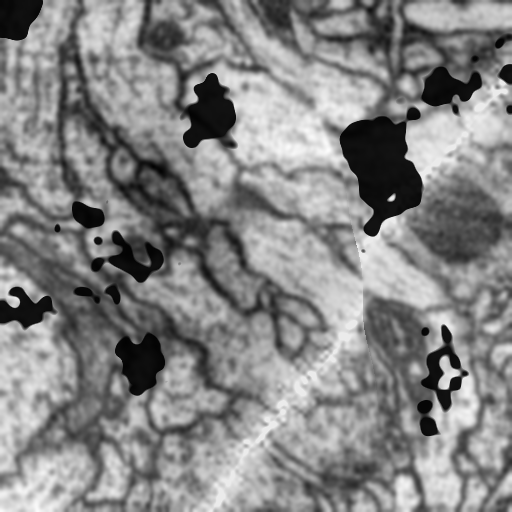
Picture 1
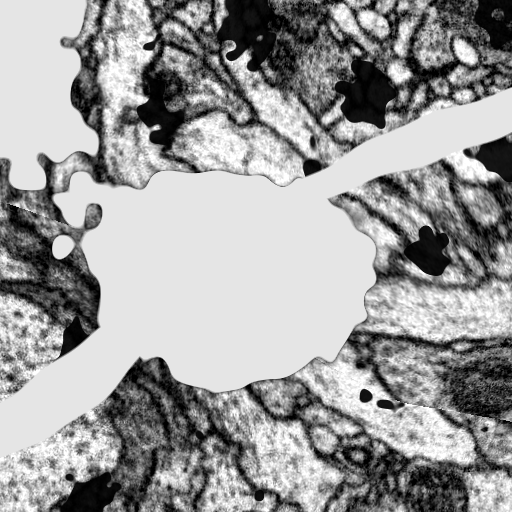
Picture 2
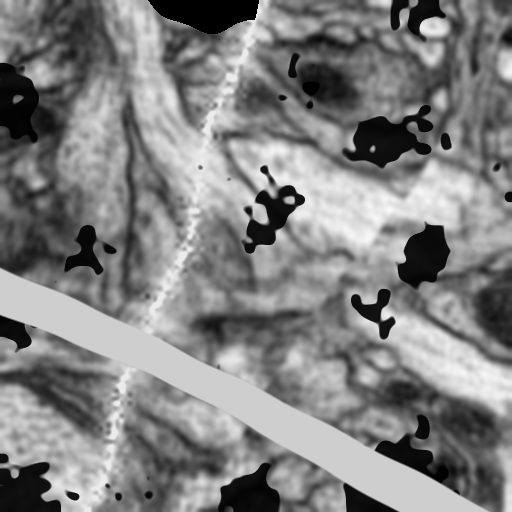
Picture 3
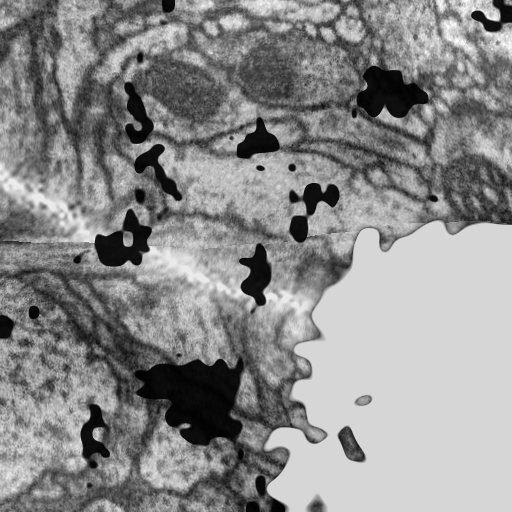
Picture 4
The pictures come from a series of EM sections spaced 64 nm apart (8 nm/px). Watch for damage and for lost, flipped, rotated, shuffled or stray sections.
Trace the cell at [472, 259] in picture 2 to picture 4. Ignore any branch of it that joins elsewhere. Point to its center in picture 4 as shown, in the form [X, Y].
[378, 178]

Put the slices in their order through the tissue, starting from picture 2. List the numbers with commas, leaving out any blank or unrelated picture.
2, 1, 3, 4

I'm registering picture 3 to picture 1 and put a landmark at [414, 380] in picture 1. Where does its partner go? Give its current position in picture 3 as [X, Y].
[486, 466]

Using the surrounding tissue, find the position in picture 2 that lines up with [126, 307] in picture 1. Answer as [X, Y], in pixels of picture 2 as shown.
[183, 404]

